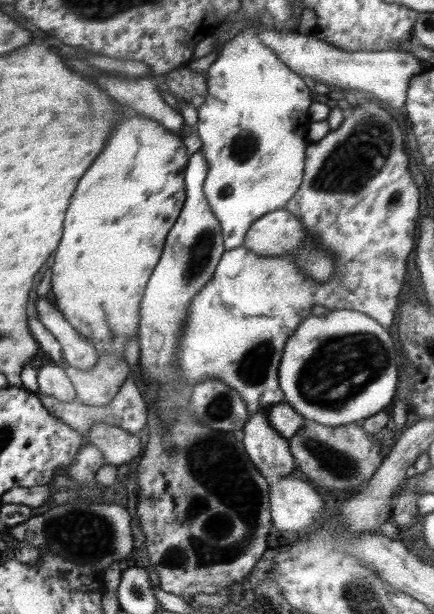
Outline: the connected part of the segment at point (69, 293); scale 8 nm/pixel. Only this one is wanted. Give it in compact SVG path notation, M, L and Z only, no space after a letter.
M131 114L112 131L104 151L84 173L70 199L62 241L54 253L52 295L66 321L93 344L99 355L108 351L124 358L127 340L137 334L139 304L146 282L159 262L166 236L184 203L184 167L187 165L184 137L166 131L158 121Z

